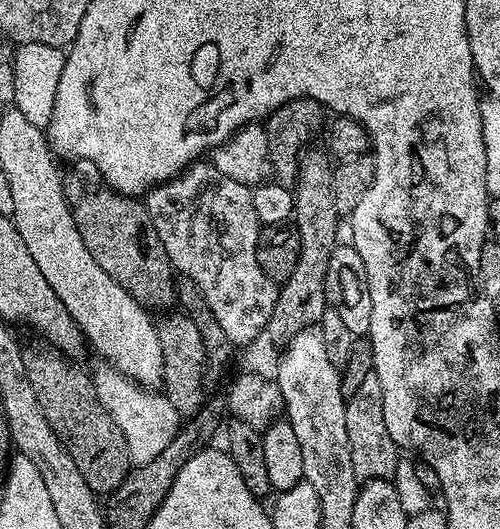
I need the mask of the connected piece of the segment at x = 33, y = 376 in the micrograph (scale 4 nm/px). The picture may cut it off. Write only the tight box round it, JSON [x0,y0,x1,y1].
[26,353,132,495]

